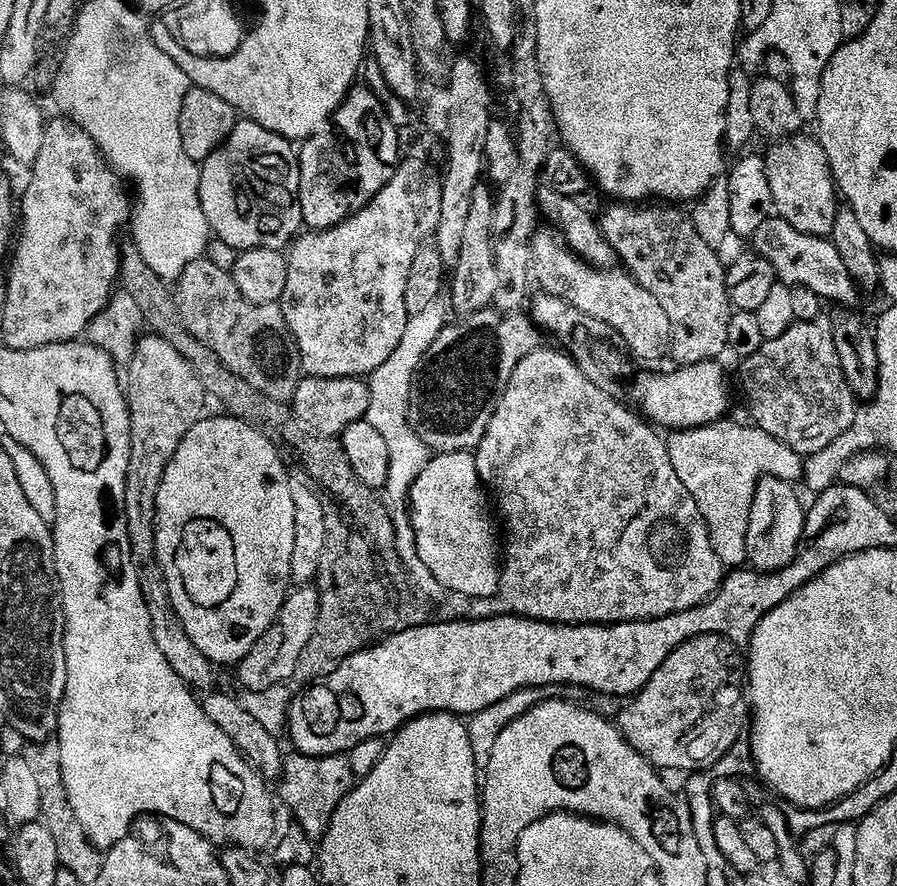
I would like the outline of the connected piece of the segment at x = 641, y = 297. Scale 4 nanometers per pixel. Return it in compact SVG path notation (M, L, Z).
M537 231L533 238L532 254L534 268L539 274L540 288L554 294L572 306L578 306L590 318L614 326L618 334L628 344L631 355L640 360L660 360L669 355L673 345L673 326L666 310L658 302L650 289L644 289L636 277L627 271L596 268L581 260L555 231Z

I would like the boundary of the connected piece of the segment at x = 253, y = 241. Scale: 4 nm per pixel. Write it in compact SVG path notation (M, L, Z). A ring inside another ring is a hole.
M241 119L229 138L216 152L210 154L200 170L200 201L215 239L228 248L249 250L275 248L284 250L301 235L305 227L305 205L300 205L302 173L300 153L293 141L274 134L252 120Z

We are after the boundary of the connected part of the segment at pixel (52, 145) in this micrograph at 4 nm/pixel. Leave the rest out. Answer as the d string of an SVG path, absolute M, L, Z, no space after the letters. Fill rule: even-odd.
M71 118L64 120L54 119L47 125L45 130L45 142L41 154L38 155L32 172L32 185L28 188L24 200L22 196L22 233L18 238L18 245L14 252L14 261L10 266L8 278L8 302L6 308L6 322L2 326L4 332L3 343L7 347L21 352L22 350L34 350L42 346L54 346L55 344L70 344L79 341L88 331L88 326L98 318L109 306L109 301L118 288L120 277L122 247L120 248L120 231L127 229L130 224L129 217L134 211L133 201L130 199L130 192L126 187L125 181L119 172L108 163L108 159L100 153L99 146L94 142L94 138L82 126L78 126Z

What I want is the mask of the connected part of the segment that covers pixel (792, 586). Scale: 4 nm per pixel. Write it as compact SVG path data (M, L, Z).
M797 560L790 566L777 572L759 572L756 570L736 571L740 572L734 573L733 576L731 573L725 579L720 591L707 604L700 604L696 608L692 608L689 612L676 612L673 616L664 616L660 620L637 620L631 624L570 625L549 624L542 620L529 620L527 616L507 614L508 616L496 616L493 620L452 620L449 624L431 624L431 622L425 622L416 628L399 632L396 636L389 636L387 640L372 645L372 647L367 648L364 652L354 654L346 662L342 662L342 666L338 666L328 677L314 683L316 685L309 692L302 694L300 692L295 697L291 712L288 715L287 735L292 735L292 744L296 747L293 749L301 756L339 756L350 753L353 748L356 748L360 743L364 743L372 737L391 737L393 734L399 732L408 721L416 720L420 716L426 716L429 712L450 712L454 716L471 718L477 712L481 712L498 702L502 702L502 698L510 698L510 694L521 692L523 688L539 690L539 688L548 688L551 684L573 684L576 688L592 688L588 690L591 690L593 693L601 692L602 694L623 696L625 698L635 697L648 688L648 683L654 676L654 672L666 662L671 652L682 646L687 640L698 638L699 635L722 635L739 642L747 641L752 633L755 632L756 627L762 622L762 618L766 618L766 614L770 614L779 604L789 600L799 588L803 588L808 583L807 578L804 577L804 564L799 564Z

